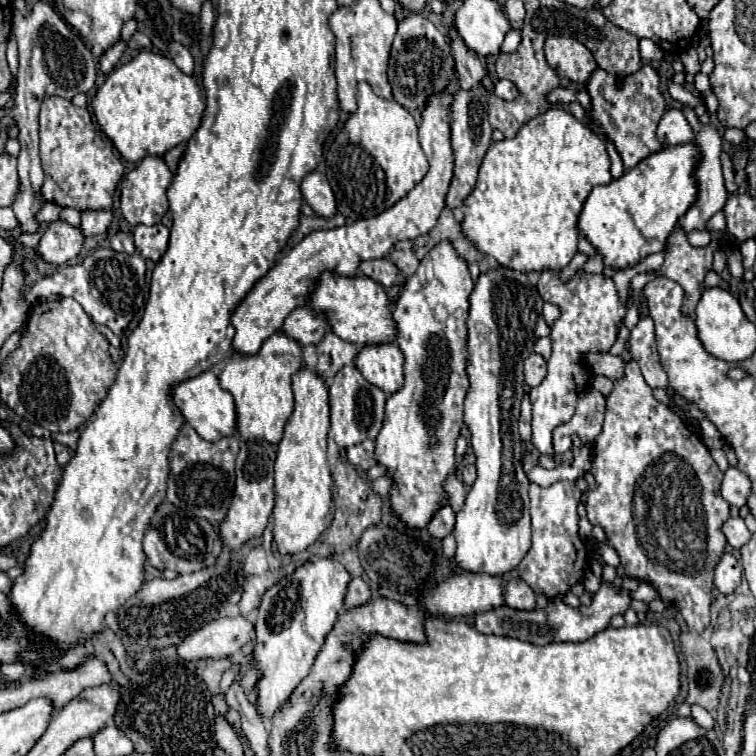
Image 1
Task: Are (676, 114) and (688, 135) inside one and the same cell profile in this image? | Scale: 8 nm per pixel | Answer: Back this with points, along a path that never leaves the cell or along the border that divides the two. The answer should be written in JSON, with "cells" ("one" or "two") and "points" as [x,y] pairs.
{"cells":"one","points":[[681,125]]}

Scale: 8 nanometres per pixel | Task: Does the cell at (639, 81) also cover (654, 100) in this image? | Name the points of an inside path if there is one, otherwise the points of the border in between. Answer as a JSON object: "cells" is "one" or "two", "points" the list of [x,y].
{"cells":"one","points":[[647,82],[649,92]]}

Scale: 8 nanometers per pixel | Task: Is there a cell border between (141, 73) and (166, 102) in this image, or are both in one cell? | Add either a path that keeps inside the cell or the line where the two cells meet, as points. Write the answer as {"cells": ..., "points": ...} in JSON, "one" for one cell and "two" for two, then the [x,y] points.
{"cells":"one","points":[[155,89],[162,105]]}

